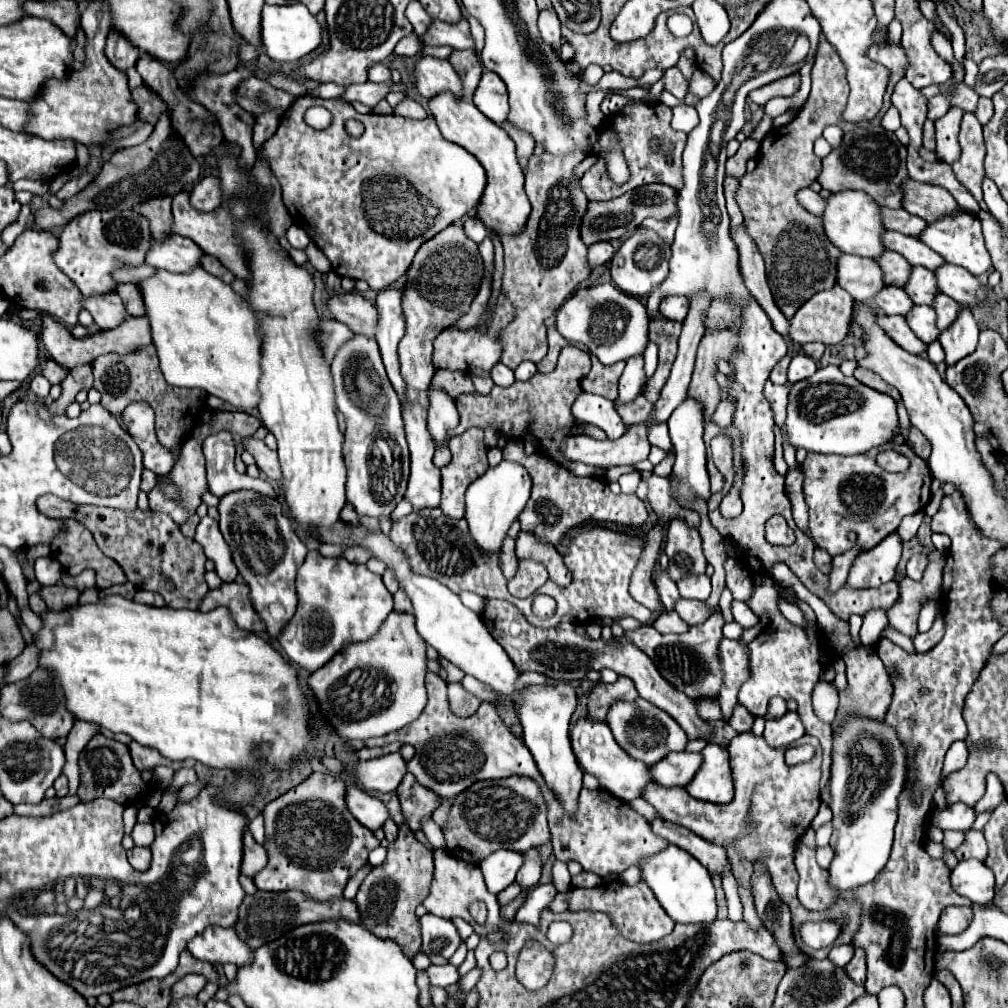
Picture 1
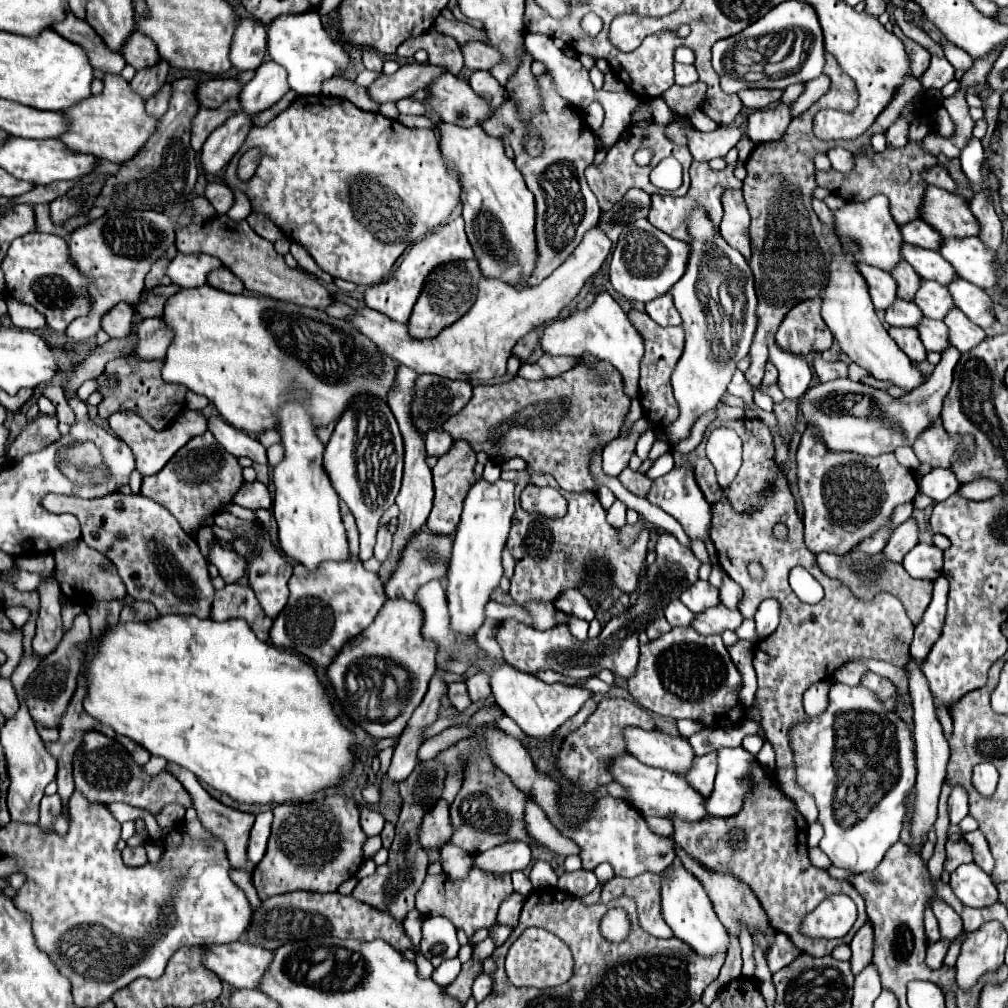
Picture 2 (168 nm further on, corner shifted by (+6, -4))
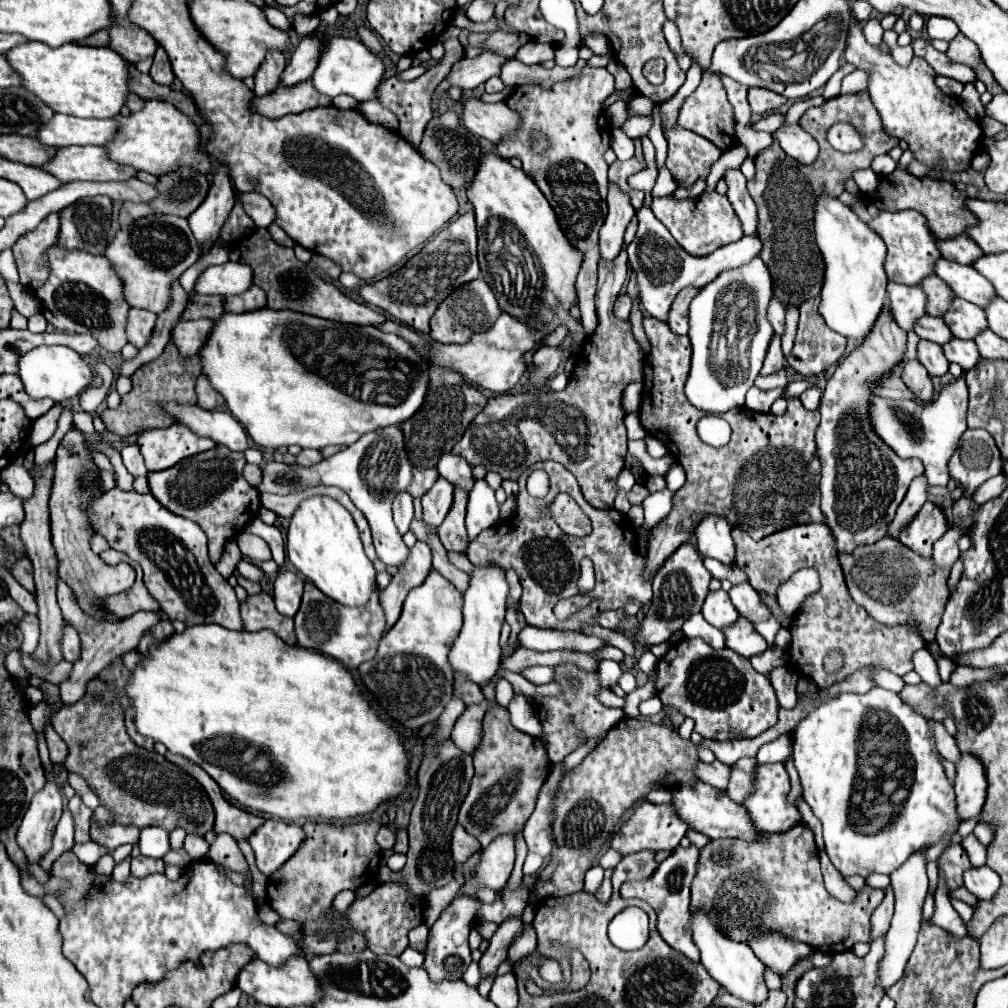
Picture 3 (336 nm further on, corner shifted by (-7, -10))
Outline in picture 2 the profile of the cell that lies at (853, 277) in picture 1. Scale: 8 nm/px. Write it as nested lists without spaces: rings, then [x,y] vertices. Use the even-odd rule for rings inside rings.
[[[857,264],[857,270],[861,272],[861,276],[869,286],[869,296],[875,310],[877,312],[887,310],[887,306],[891,306],[891,302],[897,298],[897,284],[893,276],[869,264]]]

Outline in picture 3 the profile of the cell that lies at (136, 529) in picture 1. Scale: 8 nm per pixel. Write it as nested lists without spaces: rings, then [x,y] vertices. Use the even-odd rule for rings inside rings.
[[[112,488],[92,500],[90,508],[94,512],[92,522],[96,532],[102,534],[114,550],[128,554],[142,566],[148,592],[158,600],[170,620],[182,620],[186,626],[220,624],[228,630],[242,630],[240,602],[234,588],[210,562],[206,534],[196,522],[172,514],[150,492],[138,494],[120,488]]]

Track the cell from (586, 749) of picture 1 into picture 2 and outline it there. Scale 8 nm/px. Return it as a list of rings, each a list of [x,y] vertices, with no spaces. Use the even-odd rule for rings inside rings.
[[[623,754],[619,758],[613,758],[609,762],[609,770],[615,782],[619,782],[625,792],[627,792],[627,802],[633,804],[643,816],[667,816],[667,814],[675,814],[679,818],[685,820],[699,820],[707,816],[705,810],[705,800],[699,792],[695,792],[683,776],[667,772],[667,770],[659,770],[659,768],[651,768],[651,766],[643,766],[637,758]]]

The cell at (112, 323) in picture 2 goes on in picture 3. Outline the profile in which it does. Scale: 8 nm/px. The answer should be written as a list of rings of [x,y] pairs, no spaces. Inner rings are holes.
[[[132,308],[130,316],[128,316],[128,326],[126,326],[128,342],[134,344],[136,348],[142,348],[144,344],[148,344],[154,324],[156,324],[156,314],[154,312]]]

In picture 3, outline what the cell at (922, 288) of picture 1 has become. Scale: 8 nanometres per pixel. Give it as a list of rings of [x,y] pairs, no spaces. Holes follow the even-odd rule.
[[[954,298],[950,310],[944,316],[944,322],[950,326],[952,334],[962,340],[974,340],[980,332],[988,328],[984,310],[962,298]]]

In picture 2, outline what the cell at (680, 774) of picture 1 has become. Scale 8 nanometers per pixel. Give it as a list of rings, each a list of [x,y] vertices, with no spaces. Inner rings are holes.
[[[711,752],[705,756],[695,756],[691,770],[687,770],[687,774],[683,774],[683,778],[687,778],[689,786],[699,790],[703,796],[709,796],[713,790],[715,772],[717,772],[717,754]]]

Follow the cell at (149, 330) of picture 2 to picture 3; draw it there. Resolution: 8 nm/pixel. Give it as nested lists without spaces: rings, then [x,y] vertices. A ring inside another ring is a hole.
[[[208,318],[182,320],[172,332],[172,342],[178,346],[182,356],[196,356],[208,338],[208,332],[212,332],[212,324],[214,320]]]

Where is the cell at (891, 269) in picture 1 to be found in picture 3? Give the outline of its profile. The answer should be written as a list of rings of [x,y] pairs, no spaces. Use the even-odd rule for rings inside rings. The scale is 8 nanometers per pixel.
[[[936,274],[928,276],[922,282],[922,288],[928,294],[928,314],[930,316],[944,316],[944,312],[948,312],[952,300],[954,300],[952,288],[944,280],[940,280]]]

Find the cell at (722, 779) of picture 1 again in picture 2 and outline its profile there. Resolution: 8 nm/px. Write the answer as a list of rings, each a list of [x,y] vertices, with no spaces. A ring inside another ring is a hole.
[[[739,748],[717,750],[717,778],[713,792],[705,798],[707,812],[713,816],[733,816],[743,804],[743,796],[749,788],[749,764],[753,754]]]

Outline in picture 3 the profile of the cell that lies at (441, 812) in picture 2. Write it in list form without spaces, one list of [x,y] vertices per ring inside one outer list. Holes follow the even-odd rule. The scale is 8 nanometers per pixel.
[[[460,824],[454,828],[452,834],[452,856],[456,862],[464,864],[468,858],[472,858],[476,854],[476,850],[480,850],[480,842],[470,836]]]

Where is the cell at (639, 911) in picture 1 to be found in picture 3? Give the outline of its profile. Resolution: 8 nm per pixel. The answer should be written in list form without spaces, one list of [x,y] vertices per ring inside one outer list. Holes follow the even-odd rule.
[[[690,844],[690,848],[676,848],[656,870],[656,874],[646,882],[624,882],[620,892],[624,898],[642,898],[646,900],[654,912],[656,912],[656,928],[660,936],[680,954],[686,958],[700,962],[700,952],[696,944],[692,944],[692,928],[688,928],[688,916],[690,914],[690,884],[692,876],[696,876],[696,862],[698,862],[700,850]]]

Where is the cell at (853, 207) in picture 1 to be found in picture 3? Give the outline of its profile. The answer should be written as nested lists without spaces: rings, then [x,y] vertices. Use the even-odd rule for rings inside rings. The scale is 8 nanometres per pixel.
[[[902,210],[902,212],[880,212],[872,222],[874,228],[888,246],[886,256],[886,274],[892,282],[906,284],[906,286],[920,286],[924,278],[934,274],[934,264],[940,258],[940,250],[936,246],[938,238],[930,232],[926,220],[916,210]]]

